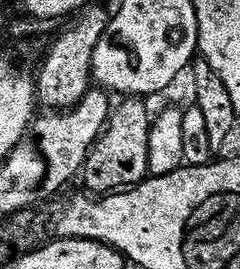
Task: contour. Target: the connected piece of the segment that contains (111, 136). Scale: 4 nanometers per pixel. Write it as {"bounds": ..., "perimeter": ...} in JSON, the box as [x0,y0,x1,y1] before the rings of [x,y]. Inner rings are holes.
{"bounds":[82,97,150,197],"perimeter":[[[124,97],[121,103],[108,112],[108,122],[104,124],[100,136],[92,142],[92,150],[84,159],[82,168],[83,190],[96,197],[103,197],[113,191],[123,191],[132,187],[148,175],[146,149],[148,148],[148,124],[150,112],[143,98]]]}

